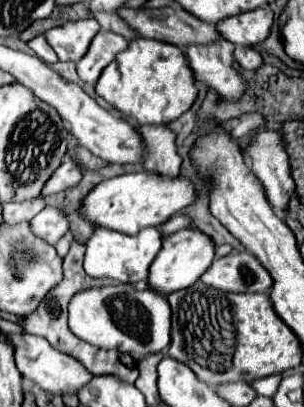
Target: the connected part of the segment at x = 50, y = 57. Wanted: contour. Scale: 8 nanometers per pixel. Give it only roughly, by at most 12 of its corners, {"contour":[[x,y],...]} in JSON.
{"contour":[[44,35],[28,41],[42,61],[56,63],[56,53],[48,47]]}

